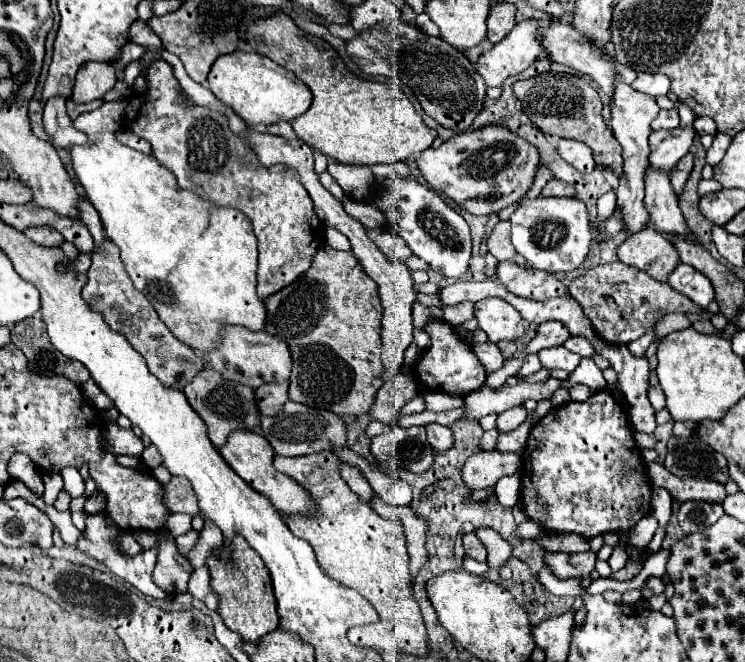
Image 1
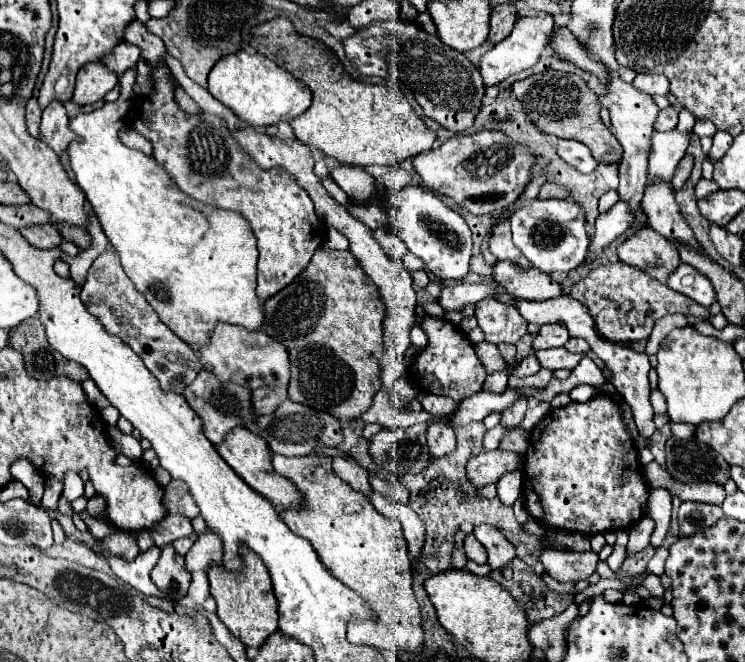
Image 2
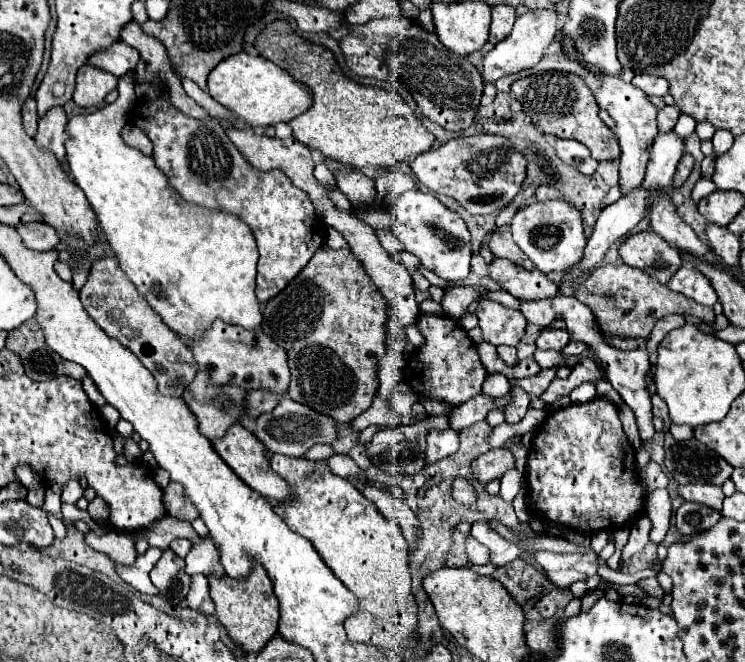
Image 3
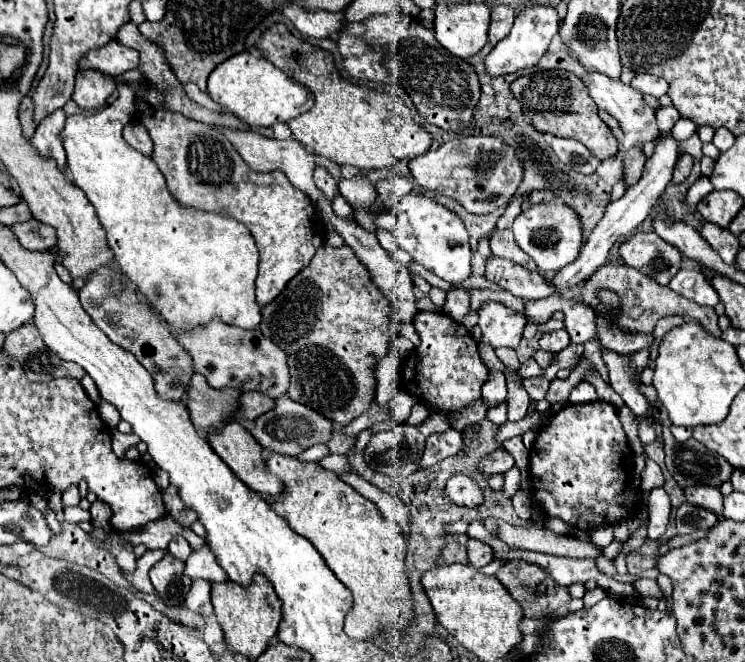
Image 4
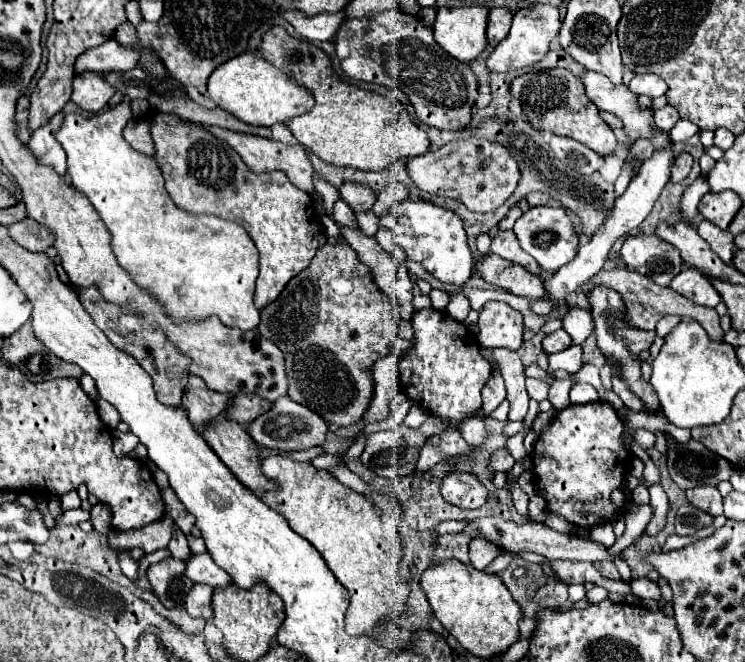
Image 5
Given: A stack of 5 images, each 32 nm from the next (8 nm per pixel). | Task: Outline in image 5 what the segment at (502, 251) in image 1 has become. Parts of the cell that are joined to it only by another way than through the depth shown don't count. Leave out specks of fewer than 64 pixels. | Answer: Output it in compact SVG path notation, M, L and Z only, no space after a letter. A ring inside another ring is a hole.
M500 230L494 238L492 238L492 252L506 258L506 260L512 260L514 264L520 264L524 266L528 272L544 278L544 272L540 268L540 264L536 264L536 260L532 260L532 256L528 256L520 244L516 244L516 236L512 230Z

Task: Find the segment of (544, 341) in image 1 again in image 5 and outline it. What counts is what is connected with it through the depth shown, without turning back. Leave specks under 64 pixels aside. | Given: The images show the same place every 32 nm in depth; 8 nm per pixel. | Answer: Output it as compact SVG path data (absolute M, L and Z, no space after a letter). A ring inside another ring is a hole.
M556 330L542 340L542 348L546 354L556 354L572 346L572 338L564 330Z

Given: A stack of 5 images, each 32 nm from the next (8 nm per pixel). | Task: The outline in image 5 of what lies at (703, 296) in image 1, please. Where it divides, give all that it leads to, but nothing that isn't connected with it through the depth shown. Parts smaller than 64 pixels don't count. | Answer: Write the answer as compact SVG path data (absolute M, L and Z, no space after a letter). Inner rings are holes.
M684 268L670 284L678 294L686 296L688 300L705 306L708 308L716 308L722 298L720 294L716 292L716 288L712 286L712 282L708 278L704 278L700 272L696 270L688 270Z

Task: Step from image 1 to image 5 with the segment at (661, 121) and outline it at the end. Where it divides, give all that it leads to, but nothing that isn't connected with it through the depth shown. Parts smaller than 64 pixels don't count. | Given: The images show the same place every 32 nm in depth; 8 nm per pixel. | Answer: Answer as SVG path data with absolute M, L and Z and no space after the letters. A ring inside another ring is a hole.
M668 104L664 108L660 108L660 110L654 112L654 122L664 132L670 132L670 128L678 122L678 118L680 118L678 112L672 106L668 106Z

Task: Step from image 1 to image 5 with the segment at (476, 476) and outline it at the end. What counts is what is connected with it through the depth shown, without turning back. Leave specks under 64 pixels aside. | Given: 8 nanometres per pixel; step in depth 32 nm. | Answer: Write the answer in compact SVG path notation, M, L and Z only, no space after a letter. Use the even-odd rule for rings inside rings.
M500 448L496 450L492 456L490 456L490 466L494 472L510 472L512 466L514 466L514 458L512 454L508 452L508 448Z

